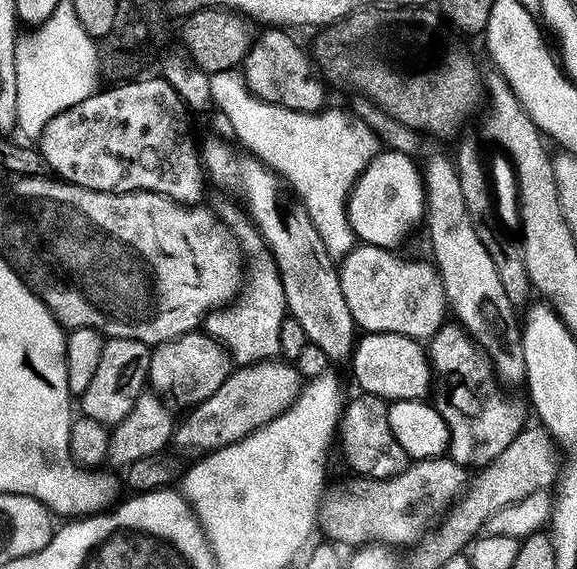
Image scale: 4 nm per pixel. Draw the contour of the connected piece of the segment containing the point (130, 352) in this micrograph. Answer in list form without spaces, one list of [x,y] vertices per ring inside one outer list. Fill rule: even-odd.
[[[106,338],[103,342],[101,360],[97,362],[97,371],[93,374],[89,387],[85,387],[81,395],[82,416],[97,419],[108,427],[114,427],[123,421],[148,384],[147,372],[151,362],[151,352],[148,345],[137,339]]]

